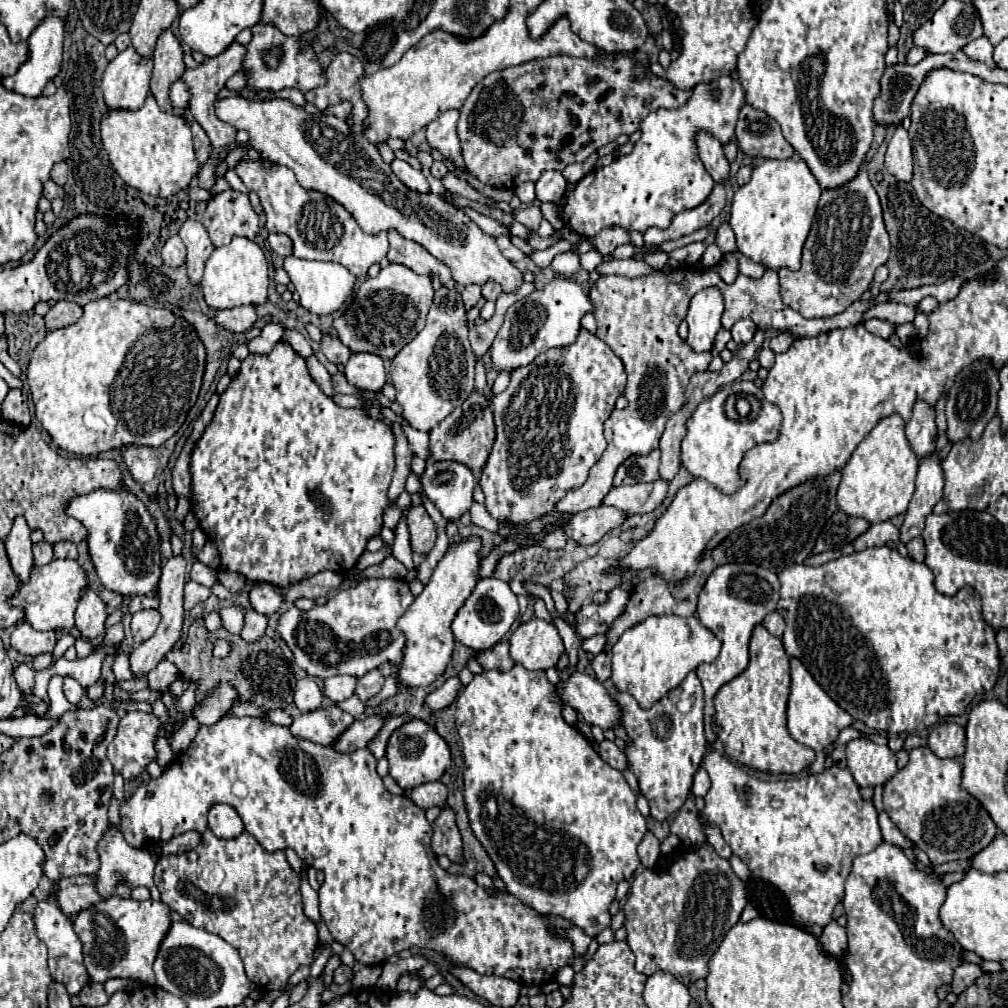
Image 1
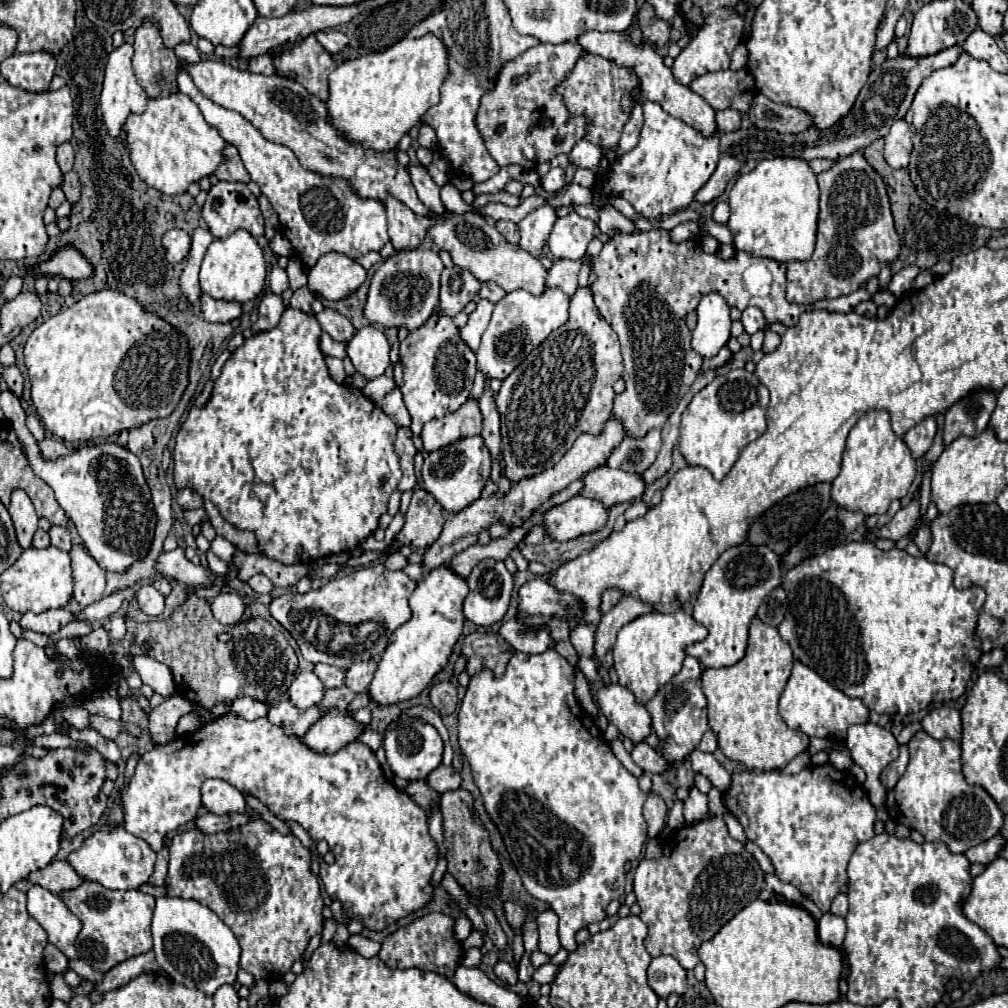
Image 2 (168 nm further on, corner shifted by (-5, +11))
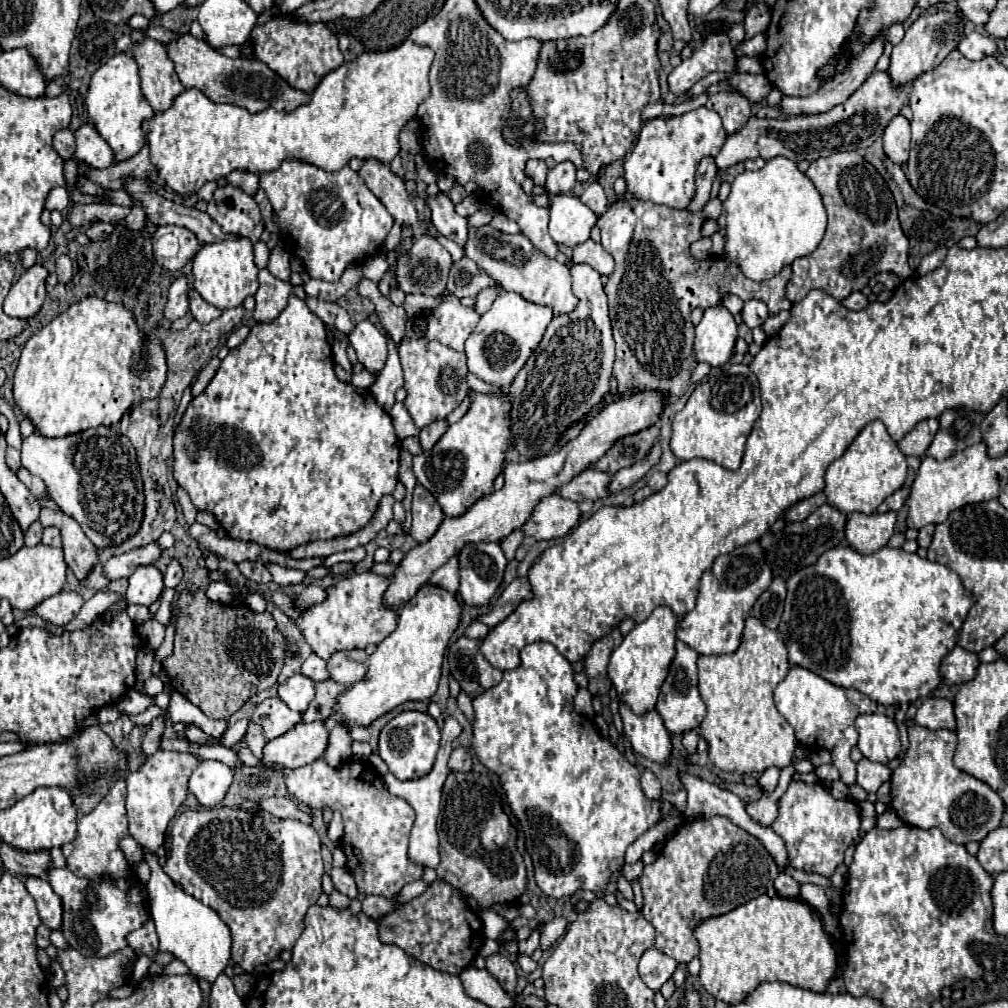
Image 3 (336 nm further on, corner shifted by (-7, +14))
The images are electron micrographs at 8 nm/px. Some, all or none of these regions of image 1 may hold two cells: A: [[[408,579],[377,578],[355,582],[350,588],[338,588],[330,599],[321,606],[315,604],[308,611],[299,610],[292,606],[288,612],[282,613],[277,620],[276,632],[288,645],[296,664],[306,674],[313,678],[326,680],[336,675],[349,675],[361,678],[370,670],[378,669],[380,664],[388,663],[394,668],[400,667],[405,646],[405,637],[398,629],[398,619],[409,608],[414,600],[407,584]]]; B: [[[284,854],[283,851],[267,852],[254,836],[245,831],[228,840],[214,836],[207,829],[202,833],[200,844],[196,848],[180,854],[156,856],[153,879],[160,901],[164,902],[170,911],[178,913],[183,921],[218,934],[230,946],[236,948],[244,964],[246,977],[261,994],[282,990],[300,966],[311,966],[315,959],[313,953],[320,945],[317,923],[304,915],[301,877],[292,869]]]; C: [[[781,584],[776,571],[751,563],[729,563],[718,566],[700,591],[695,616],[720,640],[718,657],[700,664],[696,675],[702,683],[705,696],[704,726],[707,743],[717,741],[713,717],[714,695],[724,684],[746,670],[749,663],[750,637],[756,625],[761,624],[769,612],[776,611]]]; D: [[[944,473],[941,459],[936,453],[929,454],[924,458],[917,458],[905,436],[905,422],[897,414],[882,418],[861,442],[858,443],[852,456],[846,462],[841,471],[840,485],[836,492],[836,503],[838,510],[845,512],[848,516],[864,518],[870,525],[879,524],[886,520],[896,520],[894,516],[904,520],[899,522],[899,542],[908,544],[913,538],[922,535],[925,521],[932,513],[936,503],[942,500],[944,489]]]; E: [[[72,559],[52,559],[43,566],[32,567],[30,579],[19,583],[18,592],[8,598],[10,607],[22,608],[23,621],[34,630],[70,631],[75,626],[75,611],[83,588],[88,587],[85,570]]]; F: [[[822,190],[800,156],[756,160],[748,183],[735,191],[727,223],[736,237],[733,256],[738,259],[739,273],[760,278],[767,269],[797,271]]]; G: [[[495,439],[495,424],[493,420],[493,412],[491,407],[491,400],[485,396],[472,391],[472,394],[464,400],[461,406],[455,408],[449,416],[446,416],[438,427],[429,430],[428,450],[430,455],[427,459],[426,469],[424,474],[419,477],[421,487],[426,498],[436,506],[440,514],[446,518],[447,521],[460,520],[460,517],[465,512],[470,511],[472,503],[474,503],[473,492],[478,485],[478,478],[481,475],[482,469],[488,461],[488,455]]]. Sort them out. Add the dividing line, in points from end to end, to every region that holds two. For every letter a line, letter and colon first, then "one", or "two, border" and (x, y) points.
A: one
B: one
C: one
D: two, border (919, 459), (914, 481), (914, 491), (901, 517)
E: one
F: two, border (737, 250), (760, 263), (766, 269)
G: two, border (427, 463), (439, 460), (459, 461), (464, 463), (477, 478)

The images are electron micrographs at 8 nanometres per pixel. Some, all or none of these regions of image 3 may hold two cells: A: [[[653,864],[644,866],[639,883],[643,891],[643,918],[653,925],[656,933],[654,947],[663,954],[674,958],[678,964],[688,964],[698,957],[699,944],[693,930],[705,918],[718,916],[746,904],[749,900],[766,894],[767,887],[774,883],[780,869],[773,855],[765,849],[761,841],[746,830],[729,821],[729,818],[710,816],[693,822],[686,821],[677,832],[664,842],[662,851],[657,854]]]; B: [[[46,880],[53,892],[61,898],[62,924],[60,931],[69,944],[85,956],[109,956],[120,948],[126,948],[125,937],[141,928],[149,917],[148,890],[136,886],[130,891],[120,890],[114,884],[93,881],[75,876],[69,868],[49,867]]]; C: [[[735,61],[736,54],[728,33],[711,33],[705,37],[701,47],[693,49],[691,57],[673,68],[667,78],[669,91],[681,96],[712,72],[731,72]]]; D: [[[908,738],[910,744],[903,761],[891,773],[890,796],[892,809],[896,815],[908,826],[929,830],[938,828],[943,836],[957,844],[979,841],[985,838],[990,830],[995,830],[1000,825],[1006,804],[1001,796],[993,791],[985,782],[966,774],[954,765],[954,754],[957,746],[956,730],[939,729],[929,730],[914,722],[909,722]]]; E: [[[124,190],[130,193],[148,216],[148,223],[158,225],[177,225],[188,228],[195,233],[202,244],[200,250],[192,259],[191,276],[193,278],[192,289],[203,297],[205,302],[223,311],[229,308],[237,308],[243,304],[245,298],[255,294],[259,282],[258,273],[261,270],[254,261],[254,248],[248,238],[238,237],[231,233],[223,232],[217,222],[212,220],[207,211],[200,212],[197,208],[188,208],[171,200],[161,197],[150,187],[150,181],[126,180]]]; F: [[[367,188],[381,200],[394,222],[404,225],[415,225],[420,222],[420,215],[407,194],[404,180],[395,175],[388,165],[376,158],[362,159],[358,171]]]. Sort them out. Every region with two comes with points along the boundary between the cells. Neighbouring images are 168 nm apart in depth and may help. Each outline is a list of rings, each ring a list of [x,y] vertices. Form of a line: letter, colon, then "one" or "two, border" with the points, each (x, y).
A: one
B: one
C: one
D: one
E: two, border (237, 237), (219, 241), (202, 245)
F: one

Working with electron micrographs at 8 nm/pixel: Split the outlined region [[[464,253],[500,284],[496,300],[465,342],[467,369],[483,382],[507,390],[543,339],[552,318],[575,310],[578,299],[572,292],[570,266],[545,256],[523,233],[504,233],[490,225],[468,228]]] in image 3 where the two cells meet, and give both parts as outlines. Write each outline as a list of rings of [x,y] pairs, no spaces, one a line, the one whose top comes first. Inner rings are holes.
[[[490,225],[469,227],[464,253],[500,284],[500,290],[516,292],[534,305],[548,306],[554,316],[572,313],[578,304],[572,292],[570,266],[545,256],[523,233],[504,233]]]
[[[499,290],[496,300],[481,315],[475,330],[465,342],[464,351],[469,373],[475,374],[483,382],[496,384],[507,390],[543,339],[552,318],[553,309],[548,306],[534,305],[516,292]]]

